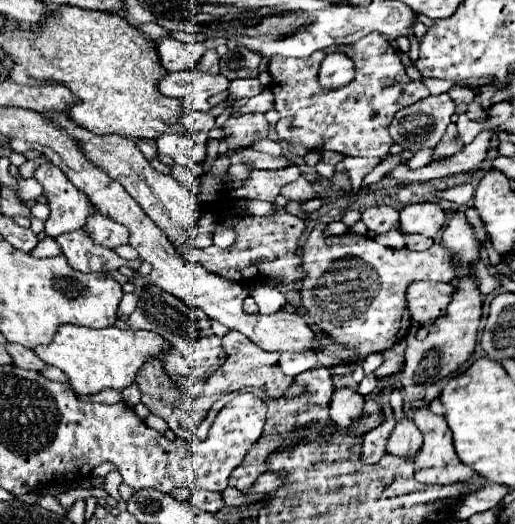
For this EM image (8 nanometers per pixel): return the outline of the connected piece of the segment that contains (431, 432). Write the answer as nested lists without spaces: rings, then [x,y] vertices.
[[[420,408],[414,412],[414,422],[424,436],[420,456],[414,460],[414,478],[422,484],[456,484],[456,482],[470,484],[476,478],[476,472],[472,472],[472,468],[462,464],[460,458],[456,456],[452,446],[452,432],[446,424],[446,418],[432,414],[428,408]]]

